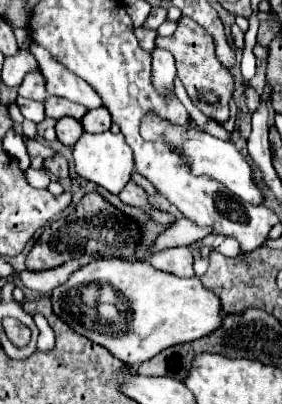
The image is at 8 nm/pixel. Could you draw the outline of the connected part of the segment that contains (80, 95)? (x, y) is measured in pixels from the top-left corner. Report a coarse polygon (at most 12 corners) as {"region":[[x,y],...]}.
{"region":[[31,43],[49,95],[101,107],[97,91],[45,47]]}

